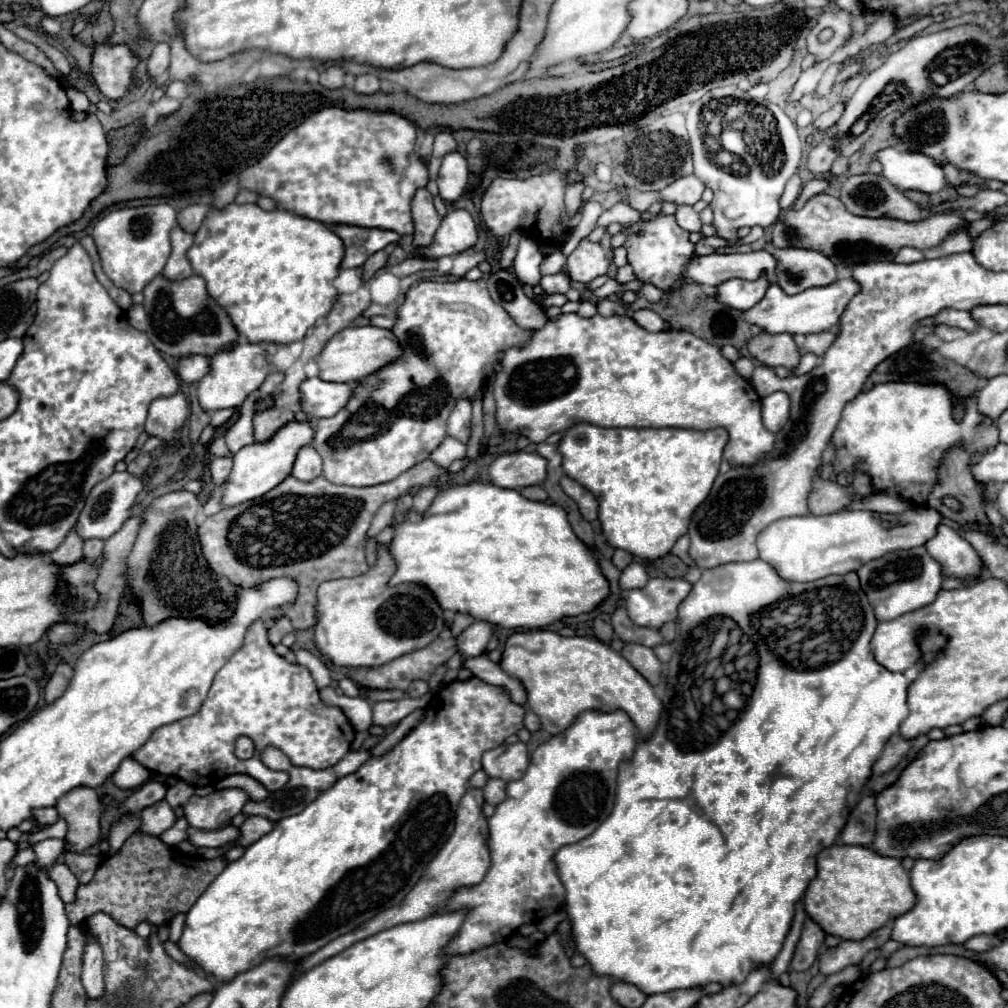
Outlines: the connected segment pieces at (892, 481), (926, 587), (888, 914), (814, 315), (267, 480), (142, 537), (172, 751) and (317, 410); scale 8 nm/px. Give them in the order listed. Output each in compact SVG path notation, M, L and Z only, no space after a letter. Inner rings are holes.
M885 382L873 386L867 392L859 392L853 400L845 404L843 416L831 436L831 442L835 448L835 462L833 462L835 474L861 472L871 478L875 492L901 498L913 508L923 508L933 486L939 482L941 456L951 452L955 446L961 446L969 454L989 452L989 448L995 448L999 444L999 432L997 432L997 420L989 420L979 414L977 396L957 398L943 384ZM959 402L965 406L965 416L961 420L955 420L953 408Z
M925 546L891 552L883 558L863 564L857 572L861 578L861 588L875 608L877 620L895 620L897 616L929 606L937 598L943 582L943 568L929 556Z
M835 844L819 852L817 876L809 882L803 904L825 934L865 940L889 920L913 908L913 888L909 888L909 872L899 860L879 856L867 846Z
M851 276L839 278L825 288L809 288L809 290L793 294L793 296L785 294L779 284L771 284L765 298L759 304L755 304L751 310L745 312L745 320L749 324L761 326L765 332L771 332L771 334L779 334L779 332L787 332L787 334L823 332L823 330L829 330L833 326L839 326L843 310L847 308L849 300L857 292L861 292L861 284L857 284L857 280L853 280Z
M311 420L305 422L289 422L285 426L281 426L269 440L265 442L253 442L245 448L241 448L235 456L233 456L233 472L227 480L227 484L221 488L221 496L223 496L223 504L225 506L237 506L241 502L253 500L263 496L265 492L273 490L277 484L281 484L281 480L285 480L291 474L291 468L295 464L297 452L305 446L313 444L313 424Z
M169 492L161 498L155 498L153 504L143 512L143 524L127 560L127 574L129 588L141 600L145 626L153 626L171 616L201 616L213 624L229 618L235 610L237 586L215 574L201 554L195 522L199 508L201 504L195 494Z
M255 622L247 630L245 644L241 646L241 650L237 650L229 658L229 664L225 664L217 672L201 710L179 722L157 728L151 734L151 738L133 754L133 758L139 760L139 764L145 766L147 770L153 770L165 776L175 776L191 786L215 784L219 778L231 776L231 774L249 774L251 778L261 782L269 792L277 792L287 784L289 774L271 770L261 762L261 752L267 746L279 748L291 760L293 766L307 766L313 770L321 770L321 768L329 768L337 764L349 752L353 738L355 738L355 730L349 724L347 716L343 714L341 708L329 706L321 700L311 672L305 666L289 664L287 660L277 656L273 652L273 646L267 640L267 628L263 626L263 622ZM243 734L249 736L255 744L255 754L249 760L239 760L233 754L233 744L237 736L243 736Z
M319 376L307 378L301 384L301 394L303 394L303 412L311 418L329 418L335 416L345 404L349 402L349 396L353 394L353 384L333 384L325 382Z

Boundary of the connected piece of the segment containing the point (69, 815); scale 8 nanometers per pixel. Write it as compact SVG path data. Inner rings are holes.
M79 786L67 792L55 808L59 816L63 816L69 824L69 834L65 838L67 850L83 852L87 846L93 846L97 842L101 802L93 788Z

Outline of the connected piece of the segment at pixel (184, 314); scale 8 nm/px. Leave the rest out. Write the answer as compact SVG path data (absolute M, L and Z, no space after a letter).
M163 274L153 278L145 290L145 312L149 318L147 336L157 350L163 354L181 358L191 354L211 356L217 350L223 350L239 340L237 328L229 320L229 314L209 296L205 288L205 280L197 274L183 280L169 280Z

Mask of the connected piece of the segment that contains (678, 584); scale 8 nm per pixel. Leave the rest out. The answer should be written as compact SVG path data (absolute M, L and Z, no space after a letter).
M651 578L645 588L629 590L627 614L637 626L659 630L665 622L677 620L681 600L689 596L691 582L683 578Z

